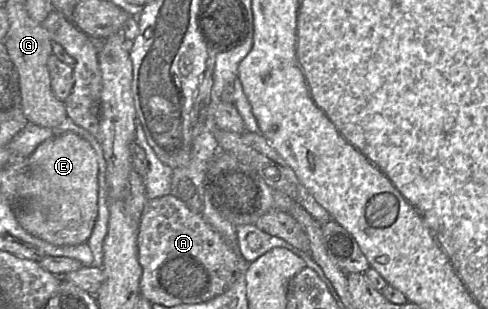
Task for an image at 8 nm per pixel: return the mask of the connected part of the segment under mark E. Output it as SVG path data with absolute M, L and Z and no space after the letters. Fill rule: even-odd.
M64 132L41 143L27 159L27 171L17 177L16 210L19 225L29 234L55 246L87 243L98 215L98 163L88 141L74 132Z

